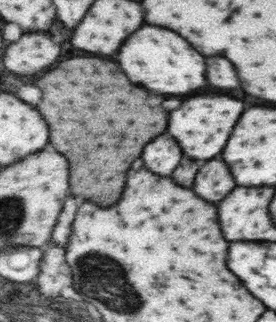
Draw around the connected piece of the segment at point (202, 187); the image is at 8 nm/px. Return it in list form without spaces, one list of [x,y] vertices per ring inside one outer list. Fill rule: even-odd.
[[[214,159],[206,161],[198,169],[192,189],[198,193],[198,197],[206,197],[206,201],[220,201],[230,189],[234,189],[234,181],[226,165],[220,159]]]

